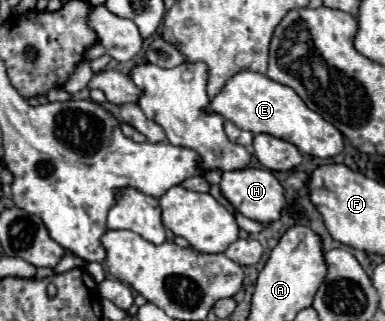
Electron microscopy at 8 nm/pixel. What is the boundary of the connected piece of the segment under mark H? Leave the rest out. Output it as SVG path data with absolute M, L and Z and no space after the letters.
M246 168L246 170L224 172L222 180L220 180L220 192L232 204L234 210L238 210L242 216L252 218L262 224L278 220L282 206L284 206L284 190L282 190L280 182L274 178L274 174L266 168Z

